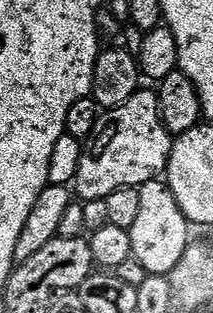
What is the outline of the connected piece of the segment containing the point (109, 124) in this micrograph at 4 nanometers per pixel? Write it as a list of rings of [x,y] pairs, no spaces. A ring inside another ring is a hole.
[[[141,87],[121,106],[102,112],[97,119],[97,128],[84,146],[75,193],[81,196],[82,202],[103,201],[111,191],[123,187],[132,189],[158,180],[164,174],[173,137],[161,118],[159,99],[152,88]]]

